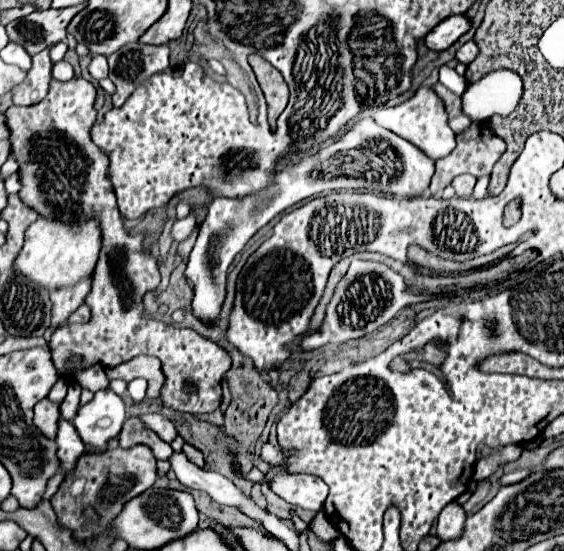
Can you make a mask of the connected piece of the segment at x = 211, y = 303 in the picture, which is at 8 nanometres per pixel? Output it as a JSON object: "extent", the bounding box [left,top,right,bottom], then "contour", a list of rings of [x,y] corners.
{"extent":[186,116,434,320],"contour":[[[370,116],[360,118],[352,130],[348,130],[342,138],[338,138],[336,142],[328,144],[326,148],[322,148],[318,154],[304,158],[302,162],[294,164],[294,166],[286,166],[276,174],[276,180],[262,192],[254,194],[254,196],[246,196],[246,198],[216,198],[210,208],[208,214],[198,230],[198,240],[192,248],[192,254],[188,258],[186,264],[186,278],[194,284],[194,298],[192,298],[192,310],[200,320],[214,320],[218,316],[220,304],[224,300],[226,294],[226,274],[228,274],[228,266],[232,264],[234,256],[244,248],[244,244],[262,228],[266,226],[276,214],[284,212],[286,208],[294,206],[296,202],[302,202],[306,198],[312,198],[314,194],[320,192],[334,192],[328,188],[356,188],[356,190],[368,190],[374,194],[382,194],[382,196],[392,196],[392,198],[416,198],[422,196],[428,190],[430,178],[434,176],[434,162],[414,144],[410,144],[408,140],[396,136],[394,132],[388,132],[386,128],[380,128],[380,124],[376,124]]]}

